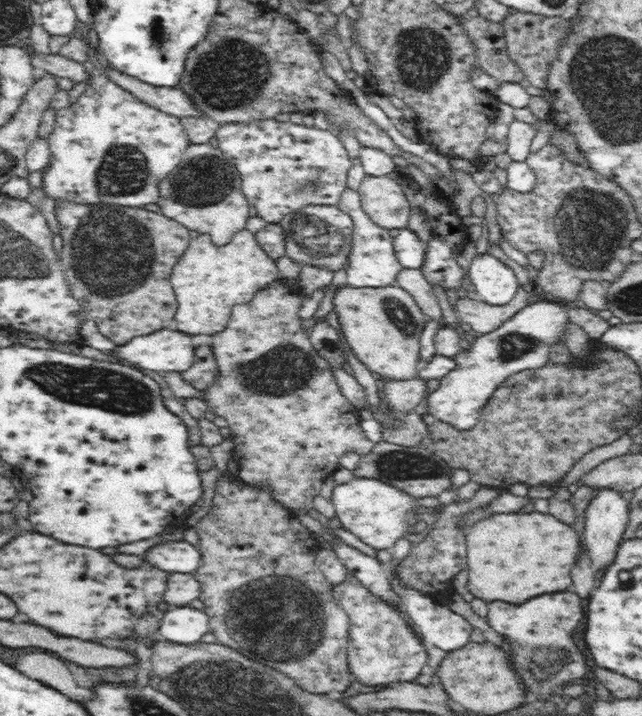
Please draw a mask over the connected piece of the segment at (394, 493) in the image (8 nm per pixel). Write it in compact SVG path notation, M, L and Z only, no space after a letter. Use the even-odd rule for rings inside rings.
M358 477L336 485L330 498L335 508L335 516L342 523L342 528L377 550L390 550L404 534L417 530L417 525L421 523L417 514L424 511L424 508L420 508L416 500L417 497L404 493L388 483L374 478Z

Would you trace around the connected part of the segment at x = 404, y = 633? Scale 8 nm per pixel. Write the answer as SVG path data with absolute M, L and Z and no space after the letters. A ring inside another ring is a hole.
M350 573L342 584L333 586L333 596L349 618L348 668L356 681L368 686L390 686L393 682L412 682L427 670L428 647L412 629L411 618L402 609L392 608L372 595Z

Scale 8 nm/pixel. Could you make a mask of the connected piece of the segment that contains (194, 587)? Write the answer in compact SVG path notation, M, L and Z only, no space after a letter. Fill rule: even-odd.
M169 573L164 600L175 607L188 605L201 598L201 584L194 573Z

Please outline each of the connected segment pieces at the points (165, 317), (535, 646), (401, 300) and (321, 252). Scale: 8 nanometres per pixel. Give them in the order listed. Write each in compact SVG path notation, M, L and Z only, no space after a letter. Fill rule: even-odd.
M64 201L57 204L55 215L63 240L62 268L66 268L72 278L80 278L88 292L91 290L78 304L94 318L100 333L115 345L124 346L132 337L162 329L177 330L178 302L171 272L191 241L185 226L159 212L106 203L86 205Z
M542 594L540 600L532 598L524 604L487 602L487 608L485 620L492 630L508 638L507 644L502 647L509 649L519 677L524 678L528 692L533 692L536 700L576 698L584 694L582 685L568 684L589 672L584 658L584 645L580 645L584 606L578 594Z
M346 285L336 290L333 308L338 315L340 332L345 345L354 353L354 357L372 372L378 372L390 381L414 379L421 367L420 337L428 318L416 305L412 296L400 287L386 286L381 288L353 288Z
M310 205L287 214L279 225L285 234L286 256L304 265L326 267L332 271L348 264L353 220L336 206Z

